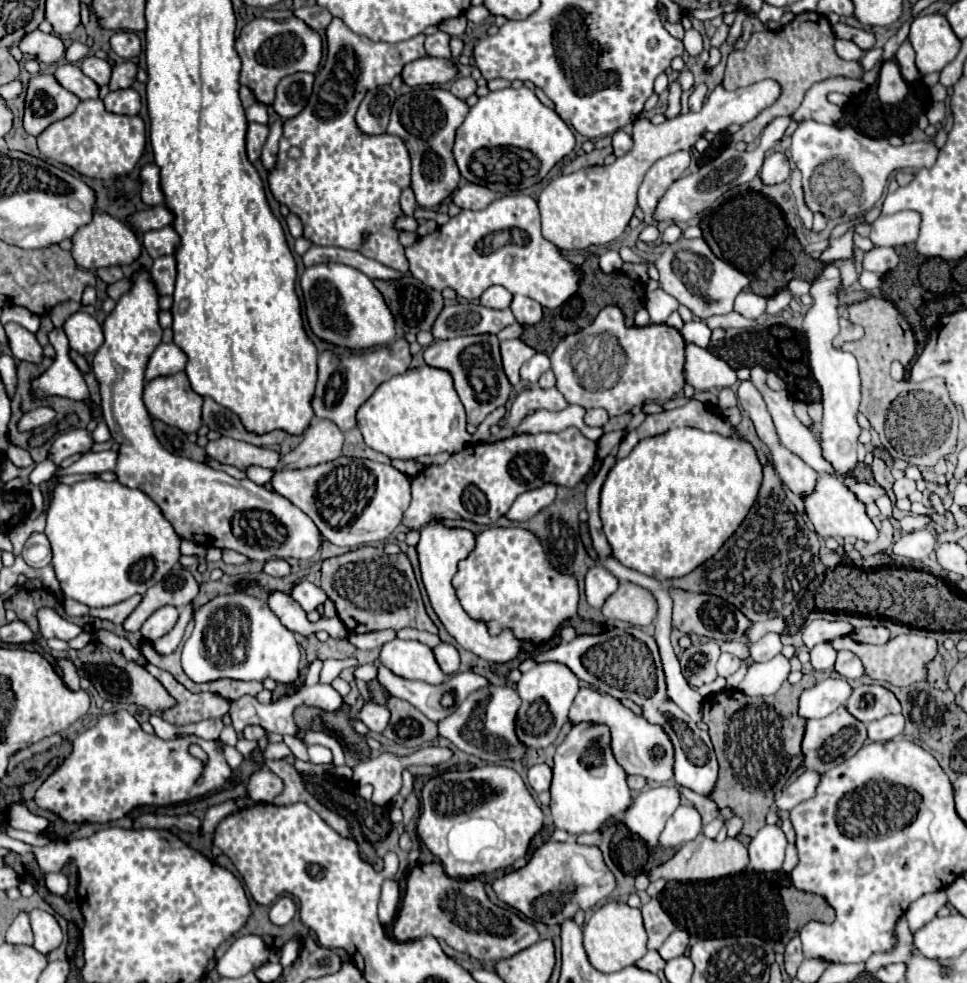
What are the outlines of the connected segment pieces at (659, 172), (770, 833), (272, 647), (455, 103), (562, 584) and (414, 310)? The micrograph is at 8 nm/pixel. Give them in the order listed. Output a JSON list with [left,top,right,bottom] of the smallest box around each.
[[638,150,690,220],[748,824,786,872],[182,594,300,684],[388,86,468,208],[452,526,580,644],[374,274,444,332]]

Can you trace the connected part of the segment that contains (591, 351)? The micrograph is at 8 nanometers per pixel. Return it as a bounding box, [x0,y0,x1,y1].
[550,306,686,416]

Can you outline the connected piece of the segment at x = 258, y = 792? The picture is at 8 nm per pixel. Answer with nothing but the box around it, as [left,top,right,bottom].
[248,770,284,802]

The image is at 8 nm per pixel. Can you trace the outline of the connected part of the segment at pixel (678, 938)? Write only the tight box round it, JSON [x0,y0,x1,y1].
[658,930,688,960]

